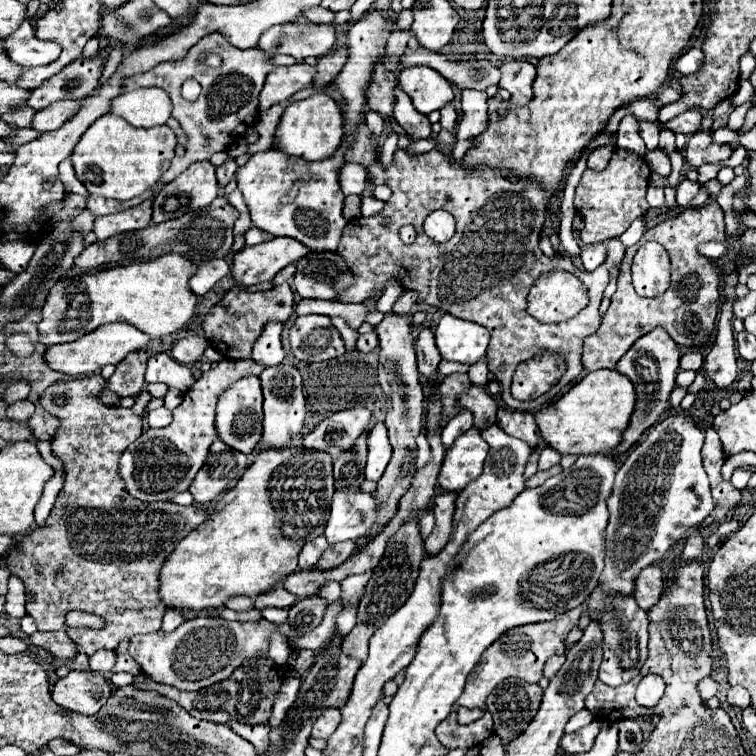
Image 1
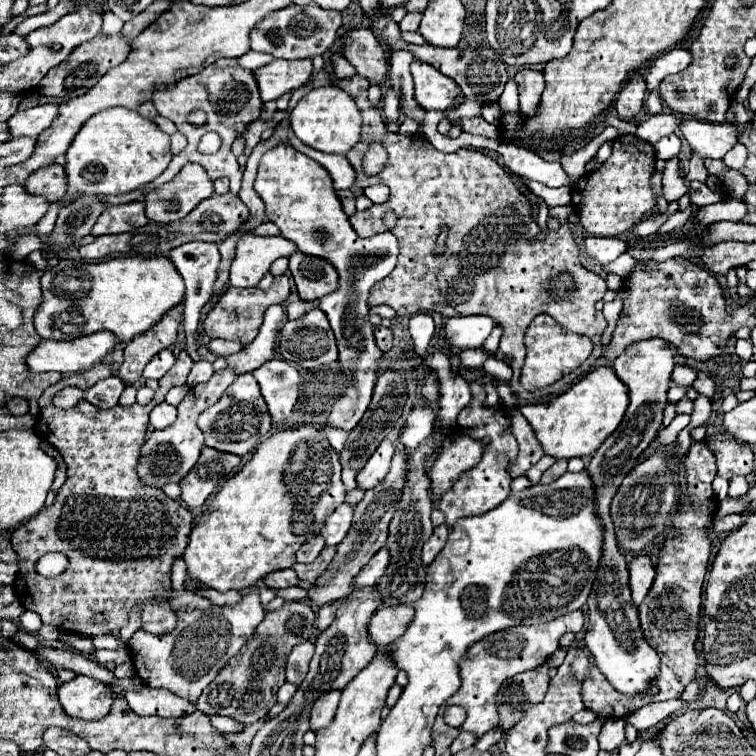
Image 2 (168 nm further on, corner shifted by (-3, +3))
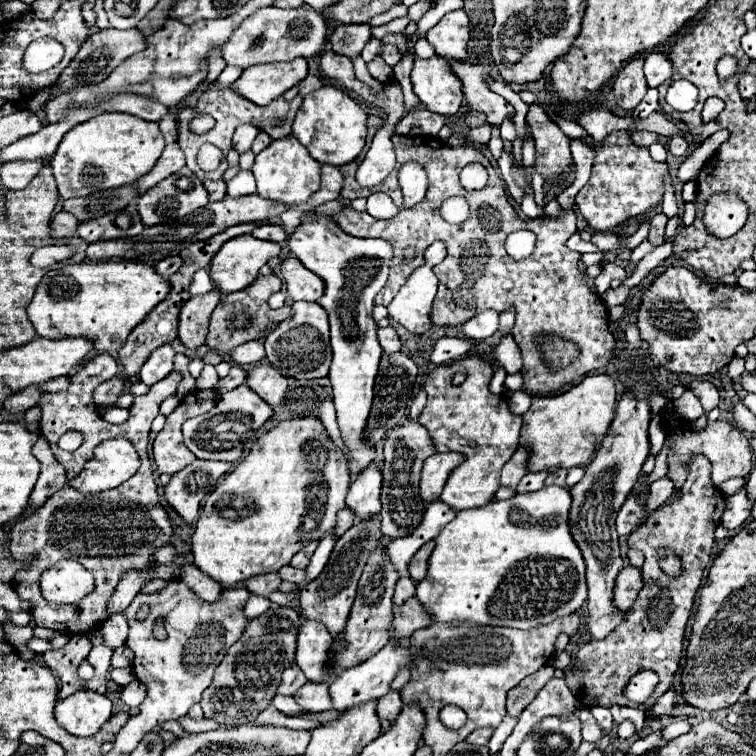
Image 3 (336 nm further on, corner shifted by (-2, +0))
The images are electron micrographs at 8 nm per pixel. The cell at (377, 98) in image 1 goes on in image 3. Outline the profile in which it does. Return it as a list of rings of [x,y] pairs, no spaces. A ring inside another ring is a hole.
[[[340,24],[338,28],[334,28],[328,40],[336,54],[354,58],[362,52],[364,44],[370,40],[370,26],[368,24]]]

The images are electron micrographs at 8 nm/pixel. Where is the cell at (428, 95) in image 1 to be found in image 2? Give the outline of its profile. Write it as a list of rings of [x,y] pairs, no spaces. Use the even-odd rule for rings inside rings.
[[[413,61],[411,75],[415,81],[415,99],[425,111],[427,109],[445,111],[445,109],[453,107],[455,99],[461,93],[457,83],[451,81],[451,77],[445,77],[443,73],[435,71],[427,63]]]

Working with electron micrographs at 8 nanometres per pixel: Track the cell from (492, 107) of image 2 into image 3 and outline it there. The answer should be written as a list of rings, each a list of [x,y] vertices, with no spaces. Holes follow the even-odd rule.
[[[492,126],[492,138],[490,138],[490,142],[488,142],[488,150],[492,152],[492,156],[494,156],[494,160],[498,160],[500,158],[500,154],[502,154],[502,138],[500,138],[500,128],[498,126]]]

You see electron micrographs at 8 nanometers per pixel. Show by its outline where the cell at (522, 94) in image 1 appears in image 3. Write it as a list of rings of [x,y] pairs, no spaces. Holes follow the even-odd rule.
[[[532,104],[526,116],[536,140],[536,170],[544,176],[548,186],[558,186],[564,174],[572,168],[570,138],[546,116],[546,112]]]

